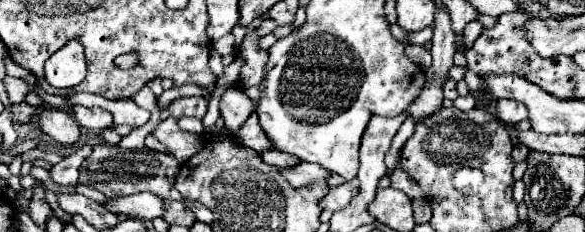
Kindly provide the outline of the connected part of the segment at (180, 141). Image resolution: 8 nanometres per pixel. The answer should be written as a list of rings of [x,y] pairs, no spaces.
[[[169,117],[165,121],[161,121],[153,135],[157,137],[159,143],[163,143],[171,155],[177,157],[179,163],[185,163],[187,159],[191,159],[201,147],[203,147],[203,141],[199,135],[195,133],[187,133],[187,131],[181,131],[179,125],[177,125],[177,119],[175,117]]]

